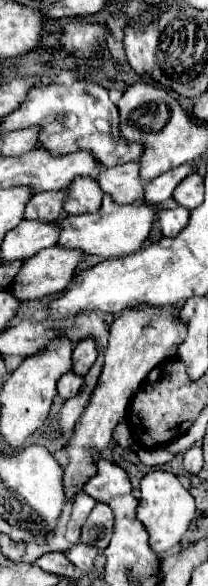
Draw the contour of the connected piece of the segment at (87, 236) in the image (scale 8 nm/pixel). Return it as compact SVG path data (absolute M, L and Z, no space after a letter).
M103 196L103 208L97 214L81 214L81 216L67 216L61 224L61 236L59 246L65 248L79 248L85 254L97 254L103 258L115 258L133 254L141 248L141 244L147 240L153 222L157 220L157 214L163 210L163 204L115 204L111 196Z

